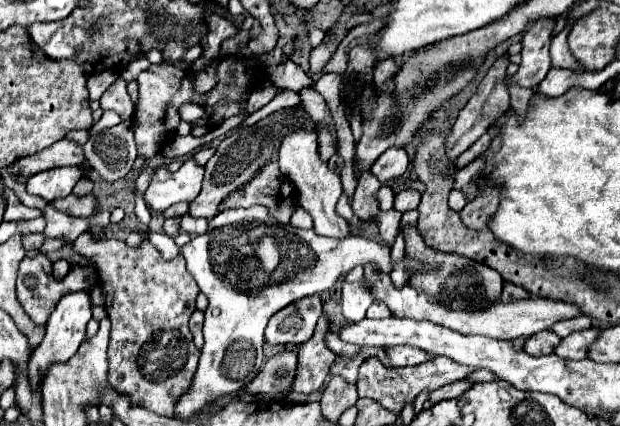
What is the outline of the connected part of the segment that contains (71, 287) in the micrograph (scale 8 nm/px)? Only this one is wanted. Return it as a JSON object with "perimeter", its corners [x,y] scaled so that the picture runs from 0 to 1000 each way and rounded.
{"perimeter":[[[58,599],[58,603],[39,603],[32,613],[32,627],[29,627],[29,650],[26,650],[26,692],[29,692],[29,707],[32,716],[39,721],[39,730],[45,735],[45,744],[58,758],[58,763],[74,763],[81,735],[87,730],[87,716],[94,711],[94,702],[103,692],[103,688],[113,688],[113,683],[129,683],[129,678],[139,678],[142,683],[142,664],[139,664],[139,650],[148,650],[155,655],[155,641],[152,631],[145,627],[123,627],[116,631],[100,660],[87,655],[84,646],[84,617],[74,599]]]}

